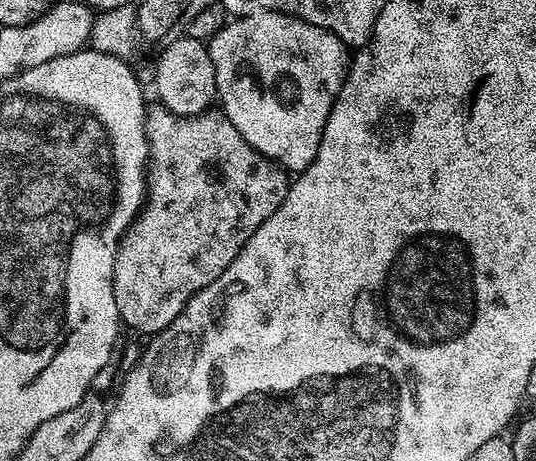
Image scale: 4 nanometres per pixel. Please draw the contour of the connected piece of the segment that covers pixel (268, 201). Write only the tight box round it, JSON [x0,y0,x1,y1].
[114,107,291,334]

